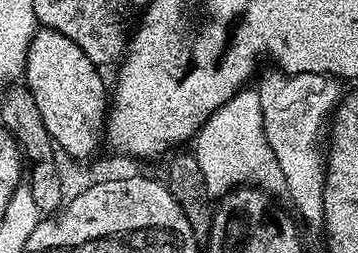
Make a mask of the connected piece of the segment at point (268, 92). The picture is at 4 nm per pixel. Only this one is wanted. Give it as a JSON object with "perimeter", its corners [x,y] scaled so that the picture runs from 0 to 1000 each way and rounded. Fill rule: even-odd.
{"perimeter":[[[765,277],[768,285],[757,285],[746,304],[737,308],[735,320],[718,336],[718,360],[723,368],[723,415],[729,419],[729,435],[735,439],[735,510],[740,514],[740,530],[746,534],[746,557],[751,561],[757,589],[763,593],[763,609],[774,625],[774,656],[785,656],[785,688],[791,692],[791,727],[796,731],[796,759],[802,743],[802,759],[813,771],[813,791],[824,802],[827,822],[835,830],[838,854],[846,862],[849,877],[858,881],[858,901],[869,917],[891,917],[899,921],[905,913],[902,897],[902,850],[908,846],[908,814],[902,810],[902,700],[908,692],[908,632],[897,613],[897,585],[891,601],[891,549],[905,549],[908,538],[908,494],[916,486],[919,462],[927,455],[930,431],[939,423],[941,391],[936,395],[936,348],[933,328],[925,324],[902,324],[913,332],[902,332],[894,348],[846,348],[835,352],[832,312],[816,308],[810,296],[793,292],[788,281]]]}

